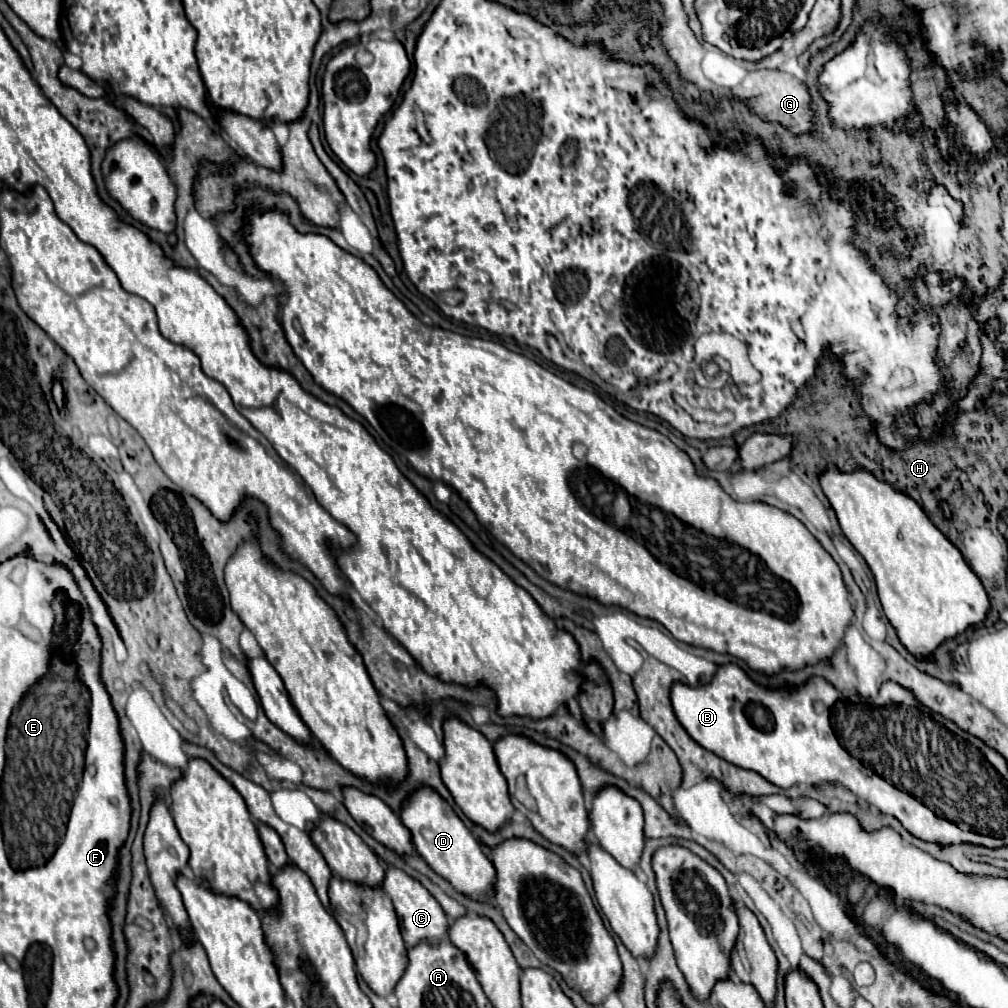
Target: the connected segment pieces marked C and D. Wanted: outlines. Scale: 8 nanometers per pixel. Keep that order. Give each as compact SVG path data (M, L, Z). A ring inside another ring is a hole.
M386 867L386 877L384 877L382 887L384 887L386 895L392 899L392 905L398 915L400 929L402 929L400 933L402 933L408 947L416 947L420 941L428 941L430 945L438 945L444 937L448 937L450 923L440 907L440 903L416 879L412 879L404 871L394 871L392 867Z
M416 791L404 805L400 813L402 823L410 829L416 851L422 859L444 877L458 893L476 901L492 901L494 899L494 883L496 869L488 855L482 851L482 845L474 839L470 829L462 823L462 819L454 813L454 809L434 791Z

